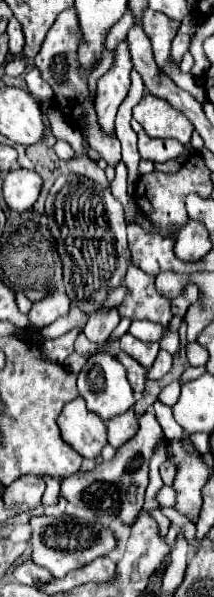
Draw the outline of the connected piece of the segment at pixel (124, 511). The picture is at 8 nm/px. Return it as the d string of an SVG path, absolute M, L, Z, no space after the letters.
M147 411L139 419L139 433L133 437L133 441L125 443L125 447L121 447L121 451L117 451L117 455L111 461L103 461L93 471L85 475L77 473L69 479L63 479L61 495L73 505L87 507L95 511L97 515L115 515L125 525L131 525L143 507L143 497L145 497L145 489L149 483L149 459L155 453L157 445L163 443L163 439L165 439L163 429L157 417L151 411Z

